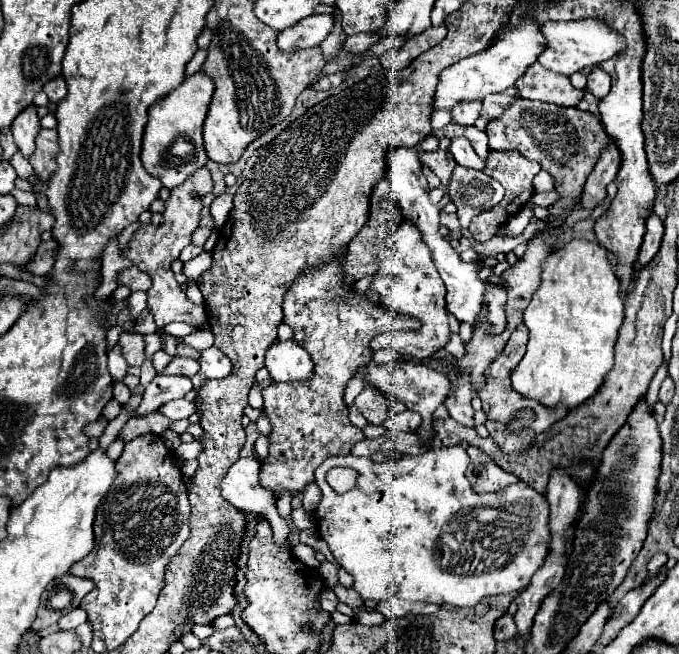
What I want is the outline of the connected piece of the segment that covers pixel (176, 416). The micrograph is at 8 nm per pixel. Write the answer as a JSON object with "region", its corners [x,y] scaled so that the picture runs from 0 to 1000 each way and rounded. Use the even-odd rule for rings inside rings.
{"region":[[[264,609],[264,612],[252,612],[252,615],[240,618],[231,630],[246,636],[249,642],[267,642],[267,639],[278,639],[278,633],[287,627],[290,627],[287,615],[275,615],[272,609]]]}

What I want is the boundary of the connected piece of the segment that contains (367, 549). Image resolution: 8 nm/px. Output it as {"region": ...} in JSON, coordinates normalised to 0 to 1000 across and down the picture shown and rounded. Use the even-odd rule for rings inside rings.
{"region":[[[661,682],[661,685],[644,685],[644,688],[632,688],[626,691],[626,706],[614,706],[614,697],[605,694],[594,694],[591,700],[585,700],[588,706],[564,706],[564,709],[552,709],[552,706],[476,706],[467,719],[464,719],[464,737],[473,746],[473,768],[464,780],[464,801],[467,801],[467,817],[482,829],[485,841],[490,844],[493,856],[499,859],[502,869],[508,869],[517,881],[520,881],[520,899],[529,905],[529,911],[535,917],[570,917],[576,911],[585,911],[591,917],[620,917],[620,920],[641,920],[641,924],[667,924],[676,930],[688,930],[688,927],[700,927],[708,914],[714,911],[729,911],[729,908],[750,908],[758,902],[770,902],[779,896],[782,881],[788,878],[788,872],[800,862],[806,844],[809,844],[809,771],[803,765],[803,758],[797,758],[794,752],[788,752],[782,743],[776,743],[773,737],[761,737],[756,743],[747,743],[738,752],[723,752],[723,755],[703,755],[691,734],[685,731],[685,719],[691,713],[691,697],[685,691],[682,682]],[[490,713],[514,713],[520,719],[529,722],[526,731],[526,743],[508,755],[493,752],[482,734],[479,725],[485,716]]]}

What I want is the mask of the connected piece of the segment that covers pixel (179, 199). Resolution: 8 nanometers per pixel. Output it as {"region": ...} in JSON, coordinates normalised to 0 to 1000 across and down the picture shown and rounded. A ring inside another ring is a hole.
{"region":[[[299,254],[293,257],[287,266],[281,266],[267,284],[258,284],[252,291],[252,300],[249,306],[243,309],[243,324],[240,324],[240,333],[243,339],[237,346],[225,346],[225,343],[214,343],[208,346],[196,364],[190,367],[187,379],[178,382],[178,391],[181,394],[190,394],[208,416],[219,419],[225,437],[216,443],[216,471],[222,474],[225,486],[228,486],[228,495],[234,502],[243,502],[249,492],[275,492],[275,495],[284,495],[284,498],[299,498],[302,489],[305,489],[305,480],[302,480],[302,471],[296,468],[287,468],[284,462],[278,462],[278,456],[270,450],[264,431],[258,428],[255,422],[255,413],[252,413],[252,404],[255,398],[264,394],[267,382],[272,376],[281,373],[281,358],[290,352],[293,346],[293,327],[296,327],[296,306],[305,294],[314,291],[314,278],[311,278],[311,266],[308,260]]]}

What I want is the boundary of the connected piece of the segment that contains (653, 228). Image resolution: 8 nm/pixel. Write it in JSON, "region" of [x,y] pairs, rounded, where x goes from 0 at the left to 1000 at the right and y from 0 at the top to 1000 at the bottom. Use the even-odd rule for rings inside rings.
{"region":[[[959,327],[953,333],[953,355],[950,355],[950,364],[947,364],[947,373],[941,382],[944,407],[953,407],[953,401],[959,401],[959,394],[971,385],[973,367],[976,367],[976,339],[968,327]]]}

